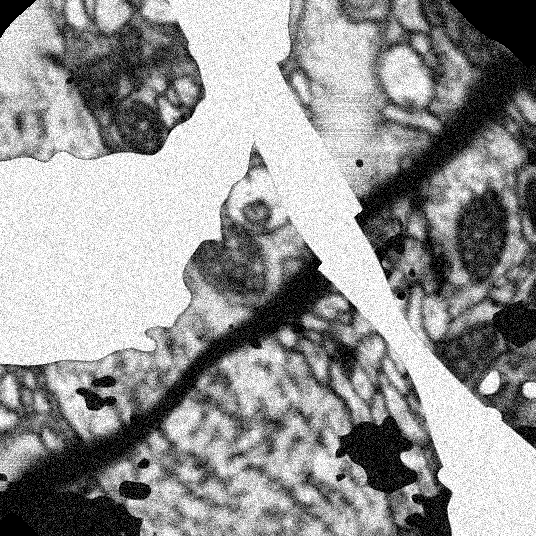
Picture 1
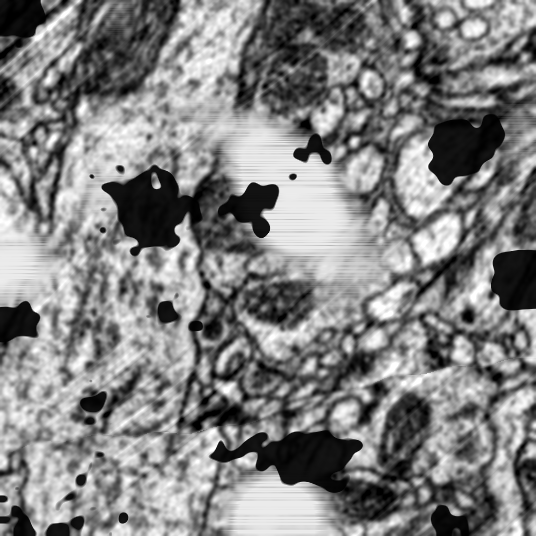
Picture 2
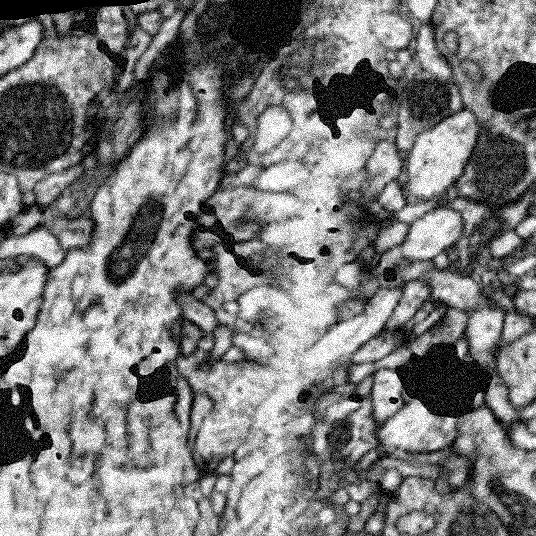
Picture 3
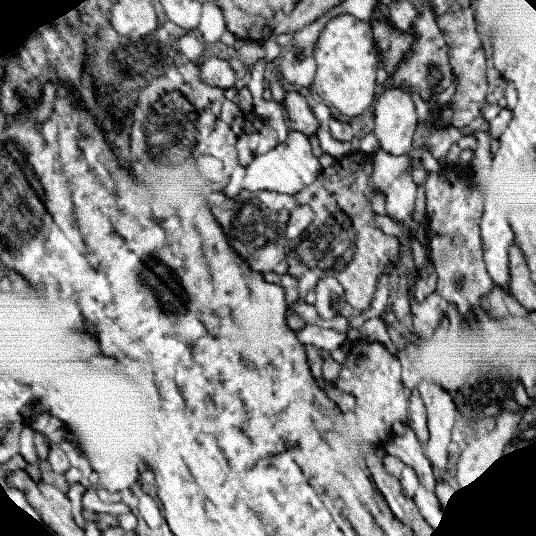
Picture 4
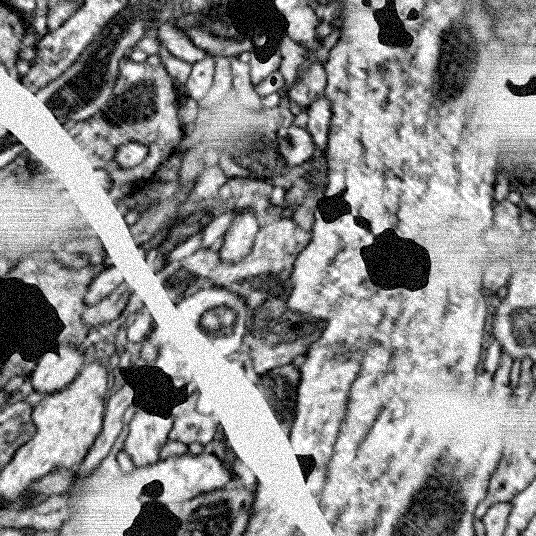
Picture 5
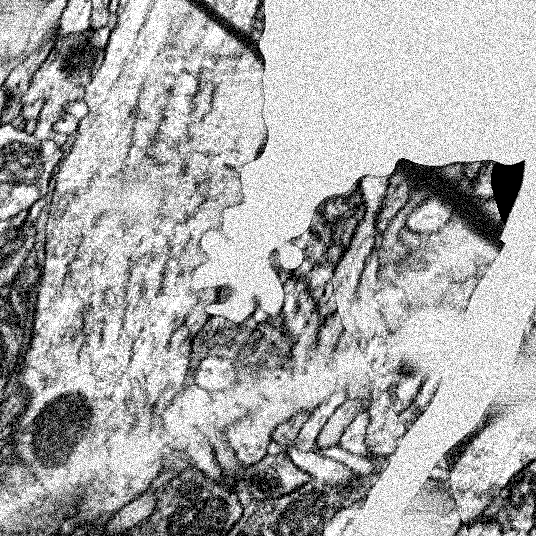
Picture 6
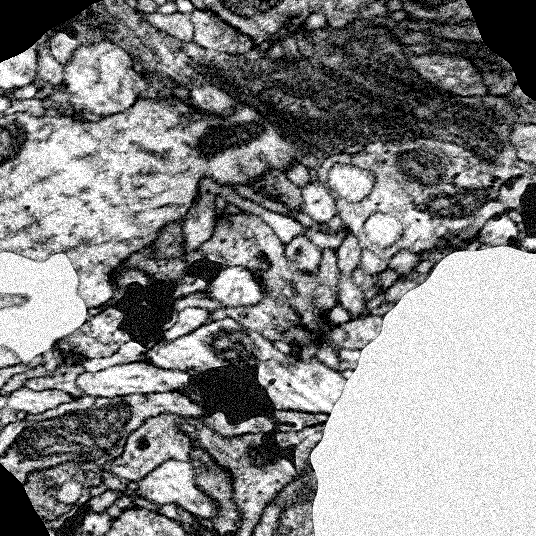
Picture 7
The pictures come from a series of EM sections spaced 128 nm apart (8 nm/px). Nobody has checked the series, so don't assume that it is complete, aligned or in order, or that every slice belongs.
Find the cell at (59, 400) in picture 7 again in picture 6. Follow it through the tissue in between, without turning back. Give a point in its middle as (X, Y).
(345, 415)

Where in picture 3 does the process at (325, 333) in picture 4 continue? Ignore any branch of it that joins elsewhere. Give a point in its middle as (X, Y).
(201, 315)

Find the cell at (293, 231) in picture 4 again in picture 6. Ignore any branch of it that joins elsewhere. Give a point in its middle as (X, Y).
(303, 323)

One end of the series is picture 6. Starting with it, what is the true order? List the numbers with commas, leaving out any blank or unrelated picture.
6, 5, 1, 2, 4, 3, 7

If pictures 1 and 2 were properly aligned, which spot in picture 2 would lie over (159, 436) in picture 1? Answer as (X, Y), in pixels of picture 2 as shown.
(80, 337)

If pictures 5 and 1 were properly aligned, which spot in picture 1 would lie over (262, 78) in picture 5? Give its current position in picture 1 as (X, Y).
(363, 344)

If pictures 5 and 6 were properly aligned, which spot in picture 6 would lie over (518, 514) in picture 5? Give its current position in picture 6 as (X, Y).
(71, 27)

